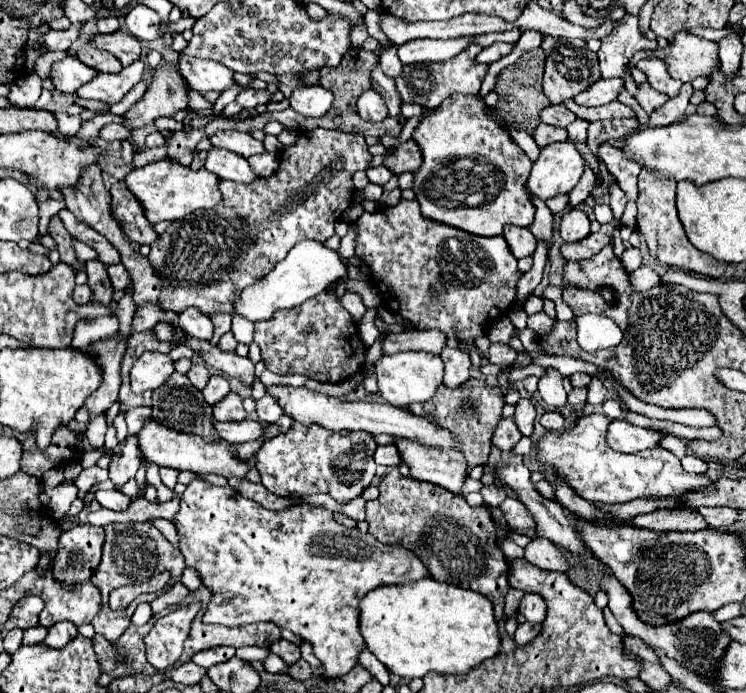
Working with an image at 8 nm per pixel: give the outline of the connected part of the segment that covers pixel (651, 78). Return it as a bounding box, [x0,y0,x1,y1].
[638,59,682,97]

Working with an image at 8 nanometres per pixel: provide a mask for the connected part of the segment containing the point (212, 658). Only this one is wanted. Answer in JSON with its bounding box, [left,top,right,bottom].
[192,647,236,669]

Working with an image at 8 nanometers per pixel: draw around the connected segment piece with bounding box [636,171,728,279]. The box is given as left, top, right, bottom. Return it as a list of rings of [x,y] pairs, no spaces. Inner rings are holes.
[[[640,173],[638,175],[638,215],[636,215],[636,223],[638,223],[638,231],[644,237],[644,241],[648,243],[648,251],[654,259],[658,259],[664,265],[672,265],[672,267],[680,267],[698,275],[706,275],[712,279],[722,279],[728,265],[720,263],[712,257],[708,257],[706,253],[700,253],[686,237],[684,227],[680,225],[678,213],[676,213],[676,183],[674,181],[656,181],[656,177],[652,177],[650,173]]]

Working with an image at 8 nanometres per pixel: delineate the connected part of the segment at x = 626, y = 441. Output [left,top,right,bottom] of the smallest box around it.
[606,419,664,453]

